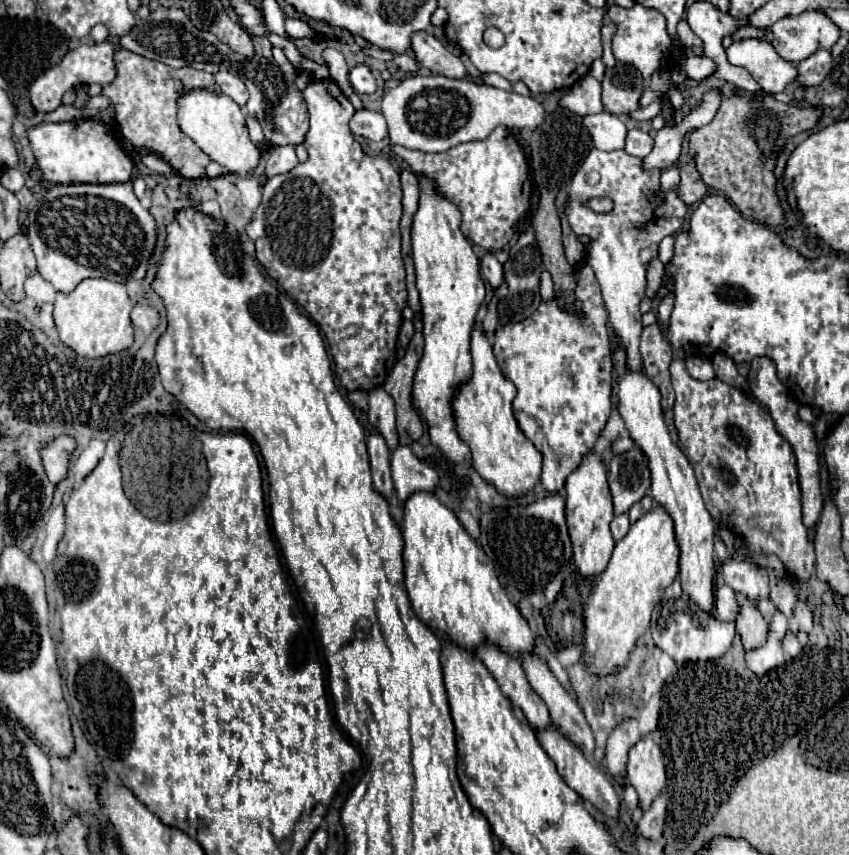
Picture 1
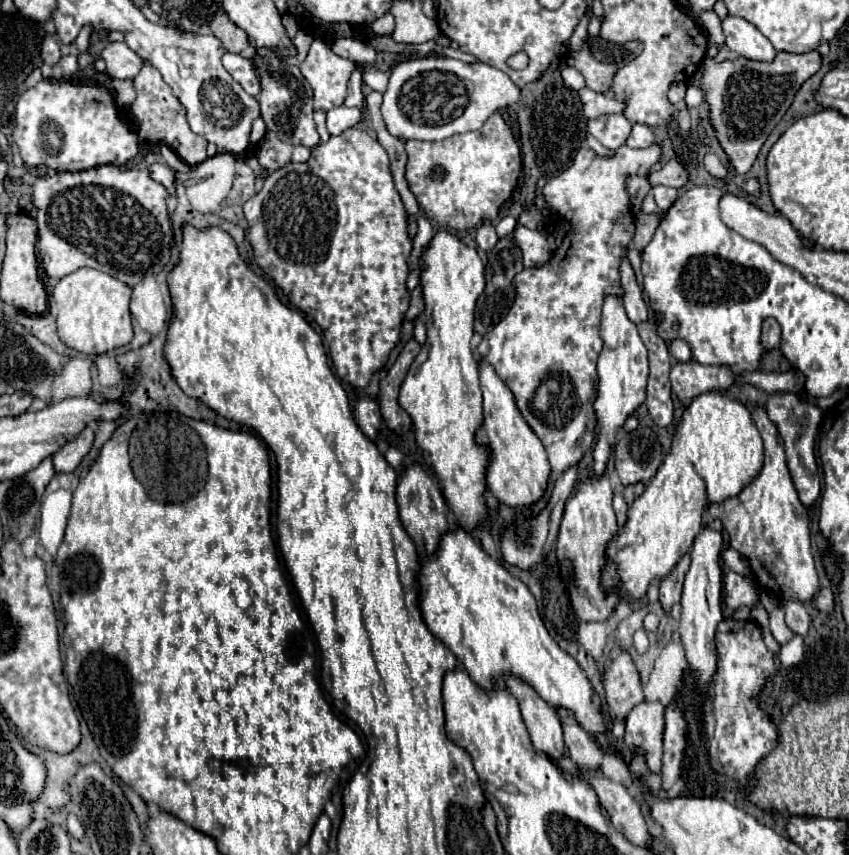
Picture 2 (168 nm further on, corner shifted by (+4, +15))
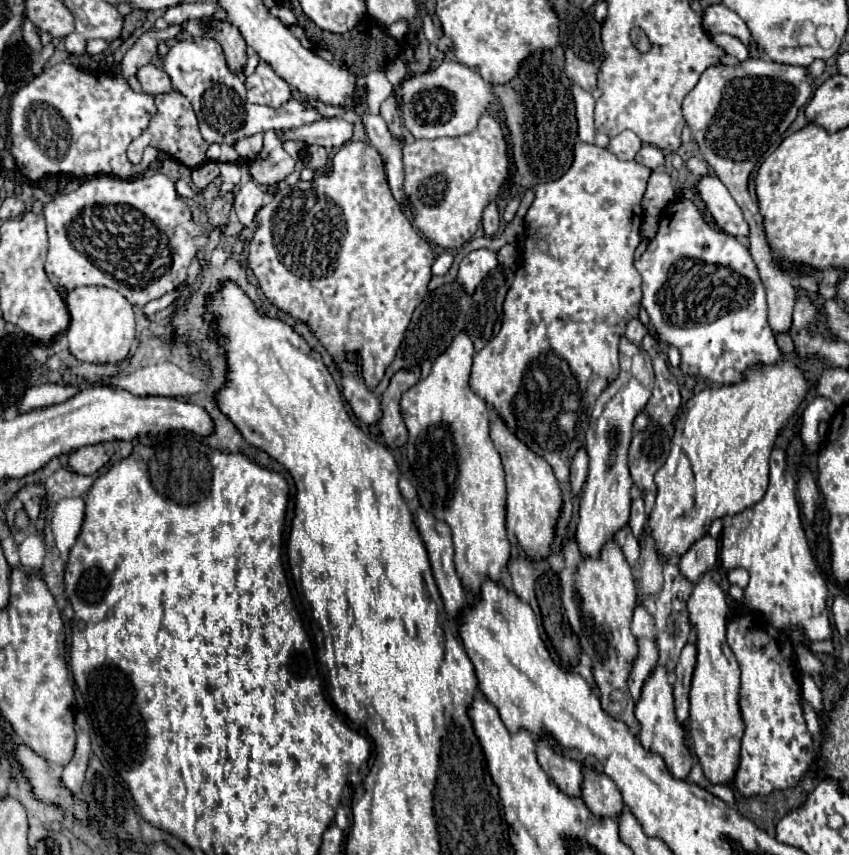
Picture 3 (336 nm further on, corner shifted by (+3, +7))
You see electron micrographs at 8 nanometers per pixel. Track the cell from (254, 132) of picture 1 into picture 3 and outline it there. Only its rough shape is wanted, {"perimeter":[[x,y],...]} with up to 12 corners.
{"perimeter":[[262,134],[232,144],[240,158],[252,160],[262,148]]}

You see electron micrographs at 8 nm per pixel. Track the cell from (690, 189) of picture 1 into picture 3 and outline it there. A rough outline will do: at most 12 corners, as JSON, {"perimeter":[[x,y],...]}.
{"perimeter":[[652,172],[642,198],[650,216],[660,216],[676,192],[664,172]]}

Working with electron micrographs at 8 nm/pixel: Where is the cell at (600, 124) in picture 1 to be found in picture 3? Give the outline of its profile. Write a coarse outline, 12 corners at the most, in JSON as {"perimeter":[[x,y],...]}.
{"perimeter":[[634,132],[614,136],[608,150],[634,160],[642,142]]}

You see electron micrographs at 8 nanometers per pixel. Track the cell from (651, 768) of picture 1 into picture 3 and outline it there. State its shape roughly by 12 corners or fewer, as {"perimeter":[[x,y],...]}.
{"perimeter":[[664,666],[636,702],[640,742],[678,780],[694,766]]}

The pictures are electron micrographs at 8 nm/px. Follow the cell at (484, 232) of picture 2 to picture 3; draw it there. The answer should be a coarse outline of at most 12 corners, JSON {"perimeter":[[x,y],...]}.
{"perimeter":[[496,202],[484,208],[482,226],[486,236],[496,236],[500,214]]}

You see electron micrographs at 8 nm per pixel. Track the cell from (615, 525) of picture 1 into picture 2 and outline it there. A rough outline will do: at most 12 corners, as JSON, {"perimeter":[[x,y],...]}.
{"perimeter":[[621,494],[613,498],[613,510],[617,524],[627,520],[627,504]]}

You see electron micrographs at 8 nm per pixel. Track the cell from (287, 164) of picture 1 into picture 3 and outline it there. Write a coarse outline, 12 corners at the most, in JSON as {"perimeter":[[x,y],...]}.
{"perimeter":[[264,132],[264,146],[250,162],[258,184],[278,184],[294,172],[294,160]]}

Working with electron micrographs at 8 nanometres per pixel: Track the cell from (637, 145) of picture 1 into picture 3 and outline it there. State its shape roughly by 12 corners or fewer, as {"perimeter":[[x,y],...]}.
{"perimeter":[[644,144],[636,162],[656,170],[664,166],[664,152]]}

